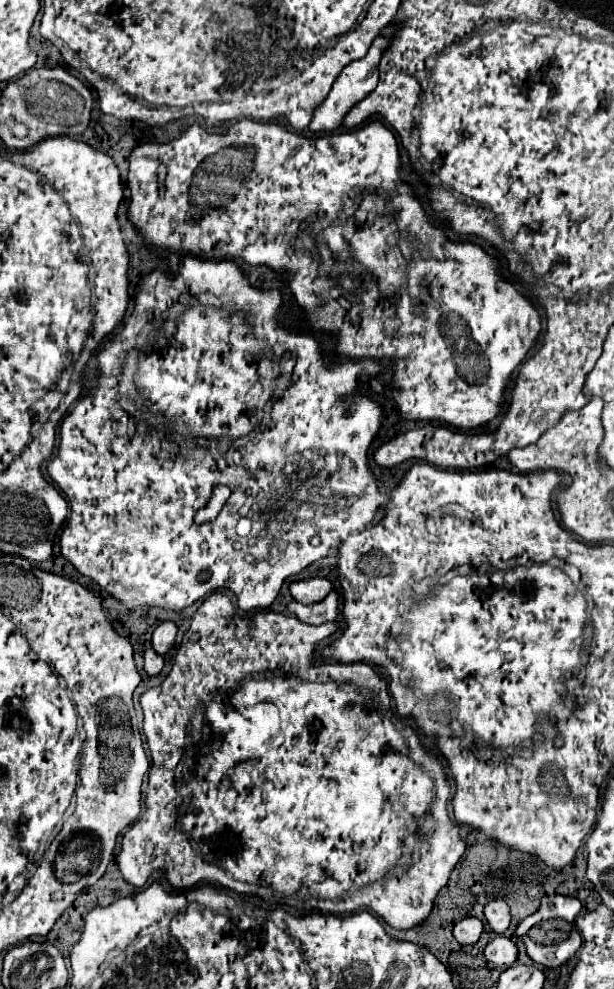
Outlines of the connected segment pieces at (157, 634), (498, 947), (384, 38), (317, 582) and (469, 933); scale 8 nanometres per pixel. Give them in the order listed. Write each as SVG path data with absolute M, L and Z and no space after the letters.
M173 621L161 623L153 631L153 649L161 655L165 655L173 645L175 645L175 635L177 635L177 625Z
M497 935L493 941L489 941L483 953L485 953L485 959L493 961L495 965L511 967L517 961L517 945L503 935Z
M377 35L369 53L359 59L359 61L353 61L351 65L347 65L343 69L343 73L337 77L335 85L331 87L331 93L327 95L327 99L315 109L315 115L313 115L313 121L309 125L311 131L317 131L317 133L327 133L327 131L335 131L343 125L343 117L351 111L351 107L355 103L359 103L361 99L367 97L367 93L371 93L379 81L379 61L383 57L383 53L387 51L387 45L391 43L391 37L389 35Z
M309 577L309 579L301 579L301 581L293 581L289 585L289 591L293 595L293 599L311 605L321 601L323 597L329 595L329 591L333 589L333 585L327 579L321 577Z
M467 917L455 925L453 935L461 945L473 945L479 941L481 931L483 931L483 923L475 917Z

